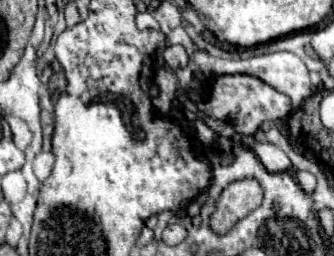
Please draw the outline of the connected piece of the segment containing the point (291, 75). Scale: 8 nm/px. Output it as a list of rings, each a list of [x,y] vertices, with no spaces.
[[[194,52],[194,62],[200,66],[200,70],[206,76],[226,76],[226,74],[248,74],[248,76],[256,76],[262,82],[270,84],[272,88],[280,90],[282,94],[290,96],[294,110],[312,94],[310,88],[310,76],[308,76],[308,68],[306,64],[292,52],[274,52],[274,54],[264,54],[264,56],[254,56],[248,60],[224,60],[224,58],[216,58],[210,56],[208,52]]]

